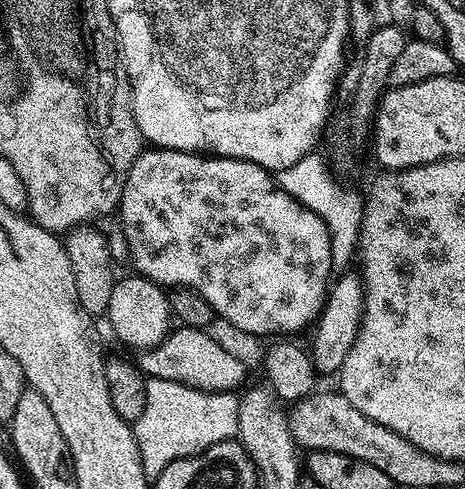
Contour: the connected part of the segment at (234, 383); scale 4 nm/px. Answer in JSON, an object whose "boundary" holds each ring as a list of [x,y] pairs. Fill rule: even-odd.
{"boundary":[[[178,326],[170,330],[159,345],[150,347],[140,352],[139,366],[141,374],[150,379],[162,379],[163,381],[175,381],[184,387],[190,387],[196,391],[207,391],[210,393],[233,393],[236,387],[245,379],[245,367],[220,343],[217,339],[209,336],[208,330],[200,331],[194,327]]]}

